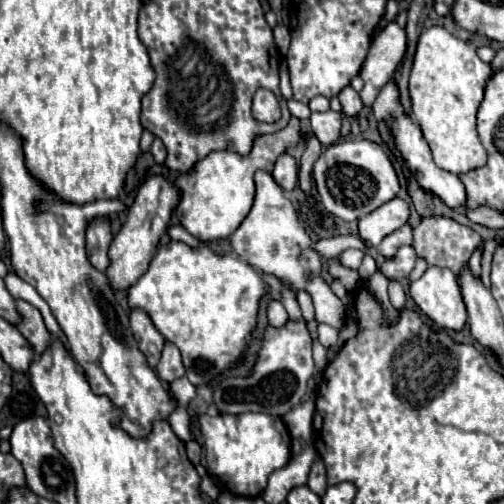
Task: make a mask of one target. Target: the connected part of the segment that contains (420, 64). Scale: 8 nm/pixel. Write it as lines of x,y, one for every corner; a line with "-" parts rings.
431,26
419,36
408,83
411,112
439,168
465,174
487,162
487,152
477,136
475,114
491,74
491,66
477,56
475,48
449,34
445,28

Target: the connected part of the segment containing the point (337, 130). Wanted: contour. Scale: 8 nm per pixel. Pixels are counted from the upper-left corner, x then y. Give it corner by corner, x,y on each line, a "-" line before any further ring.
333,110
313,112
311,126
317,140
323,146
331,146
341,138
341,112
333,112

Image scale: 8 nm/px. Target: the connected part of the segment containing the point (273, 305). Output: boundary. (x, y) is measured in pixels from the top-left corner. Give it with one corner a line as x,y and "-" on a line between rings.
269,302
269,308
267,308
267,316
269,316
269,324
271,326
275,326
275,328
279,328
279,326
285,326
287,324
287,312
285,312
285,308
283,308
283,304
281,302

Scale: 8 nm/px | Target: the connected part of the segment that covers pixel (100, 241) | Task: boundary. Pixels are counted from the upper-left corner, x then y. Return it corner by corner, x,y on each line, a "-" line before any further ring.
103,216
91,220
91,224
87,228
87,238
85,238
87,258
91,258
91,266
95,266
101,272
109,266
107,250
109,250
111,240
113,240
113,234
111,234
107,220

